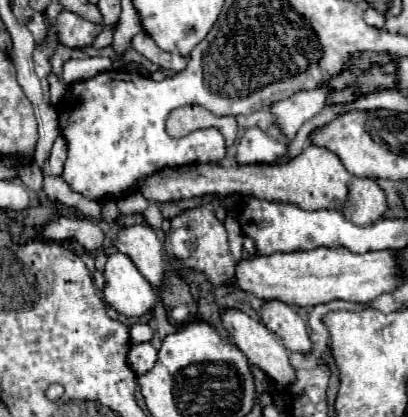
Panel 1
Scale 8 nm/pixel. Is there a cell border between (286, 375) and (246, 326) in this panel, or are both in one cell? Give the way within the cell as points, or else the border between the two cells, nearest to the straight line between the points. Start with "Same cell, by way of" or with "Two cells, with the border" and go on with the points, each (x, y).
Same cell, by way of (284, 366)

